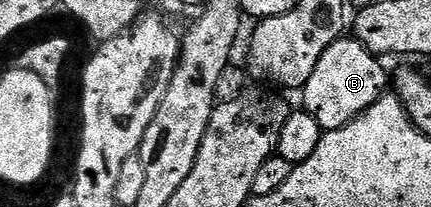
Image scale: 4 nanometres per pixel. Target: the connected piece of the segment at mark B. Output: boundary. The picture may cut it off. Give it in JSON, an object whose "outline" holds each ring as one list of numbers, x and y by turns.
{"outline":[[355,39,348,40,335,41,323,51,303,90,304,112,310,113,323,131,341,129,351,123,380,99,384,90,381,88,387,85,387,73,385,77,384,67,377,62,380,60]]}

